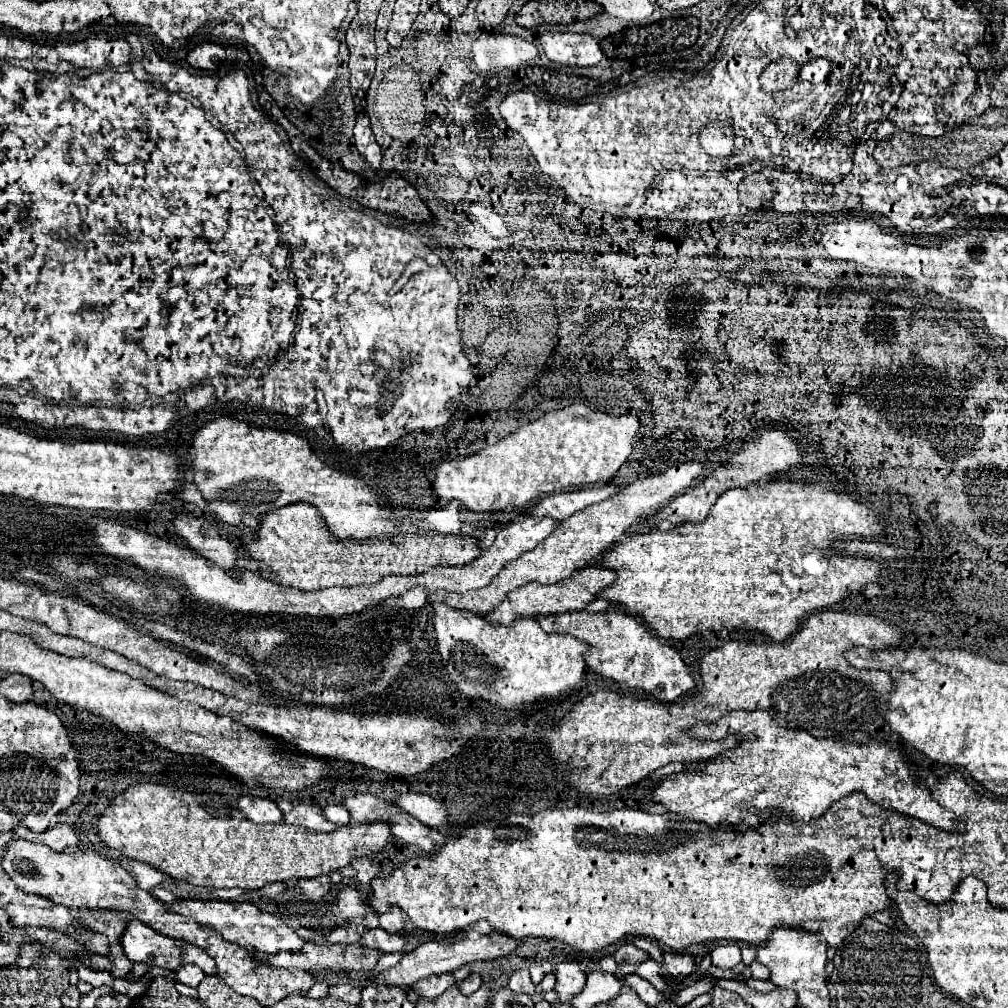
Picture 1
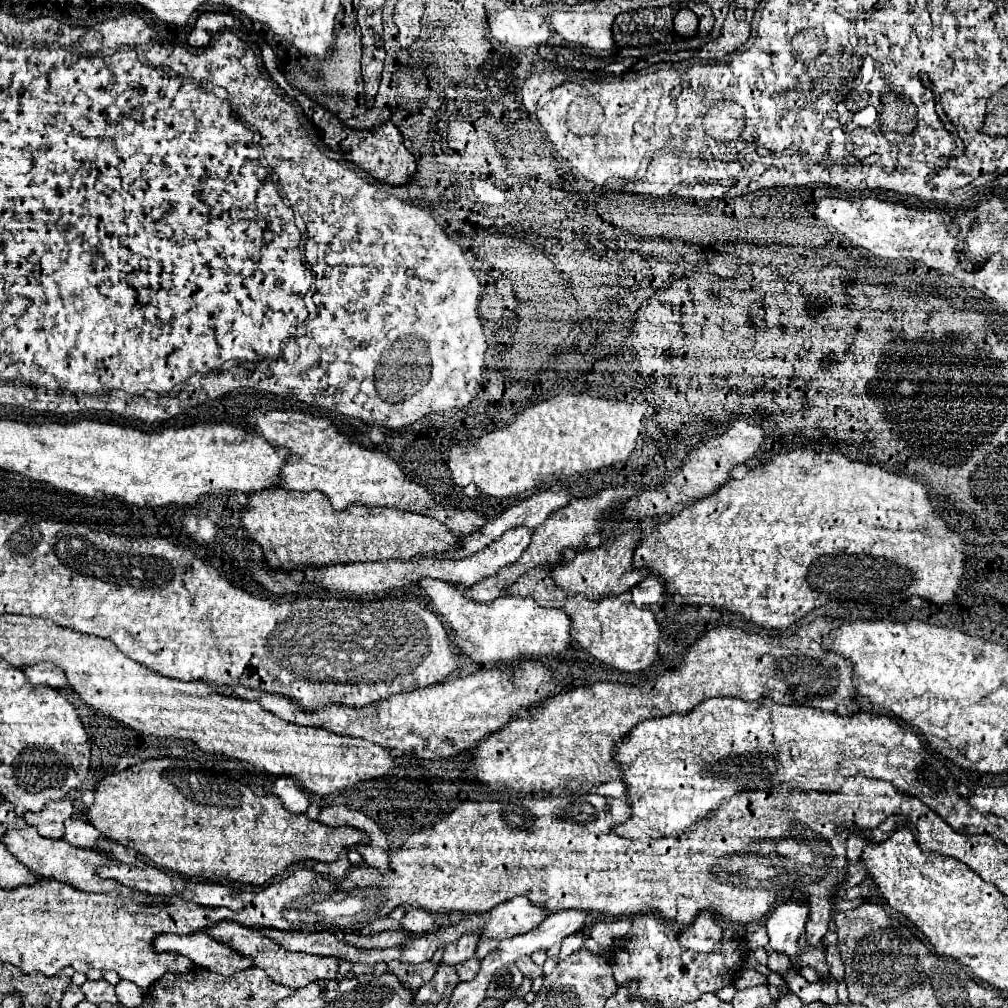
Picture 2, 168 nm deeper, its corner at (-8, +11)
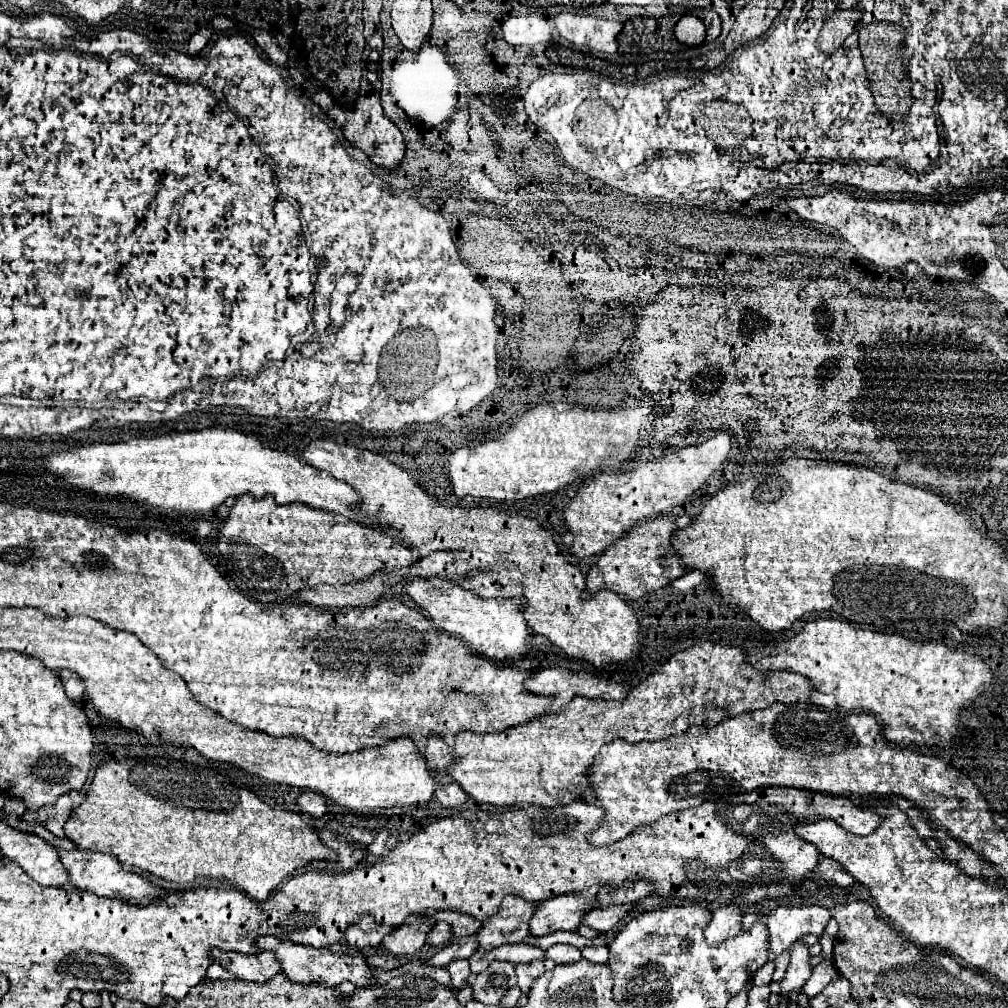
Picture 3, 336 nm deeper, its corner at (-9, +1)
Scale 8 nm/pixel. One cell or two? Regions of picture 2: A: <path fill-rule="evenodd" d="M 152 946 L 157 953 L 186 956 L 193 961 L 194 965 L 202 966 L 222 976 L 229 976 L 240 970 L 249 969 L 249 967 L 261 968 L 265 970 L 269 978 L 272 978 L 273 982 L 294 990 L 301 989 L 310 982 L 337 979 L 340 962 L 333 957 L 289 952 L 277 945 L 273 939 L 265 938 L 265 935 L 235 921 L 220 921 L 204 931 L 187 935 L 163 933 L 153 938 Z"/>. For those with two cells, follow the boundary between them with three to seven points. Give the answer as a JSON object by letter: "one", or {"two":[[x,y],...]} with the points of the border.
{"A":{"two":[[203,931],[222,944],[226,944],[234,949],[245,957],[252,966]]}}

